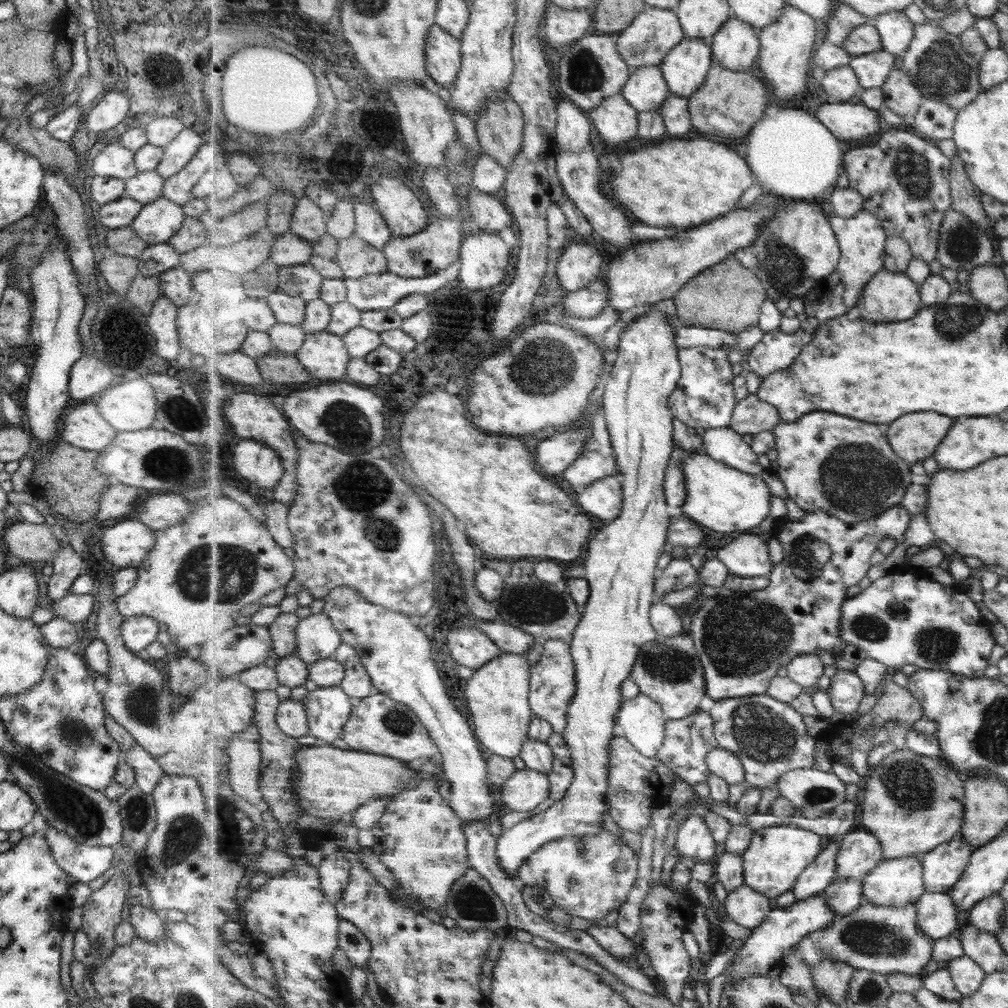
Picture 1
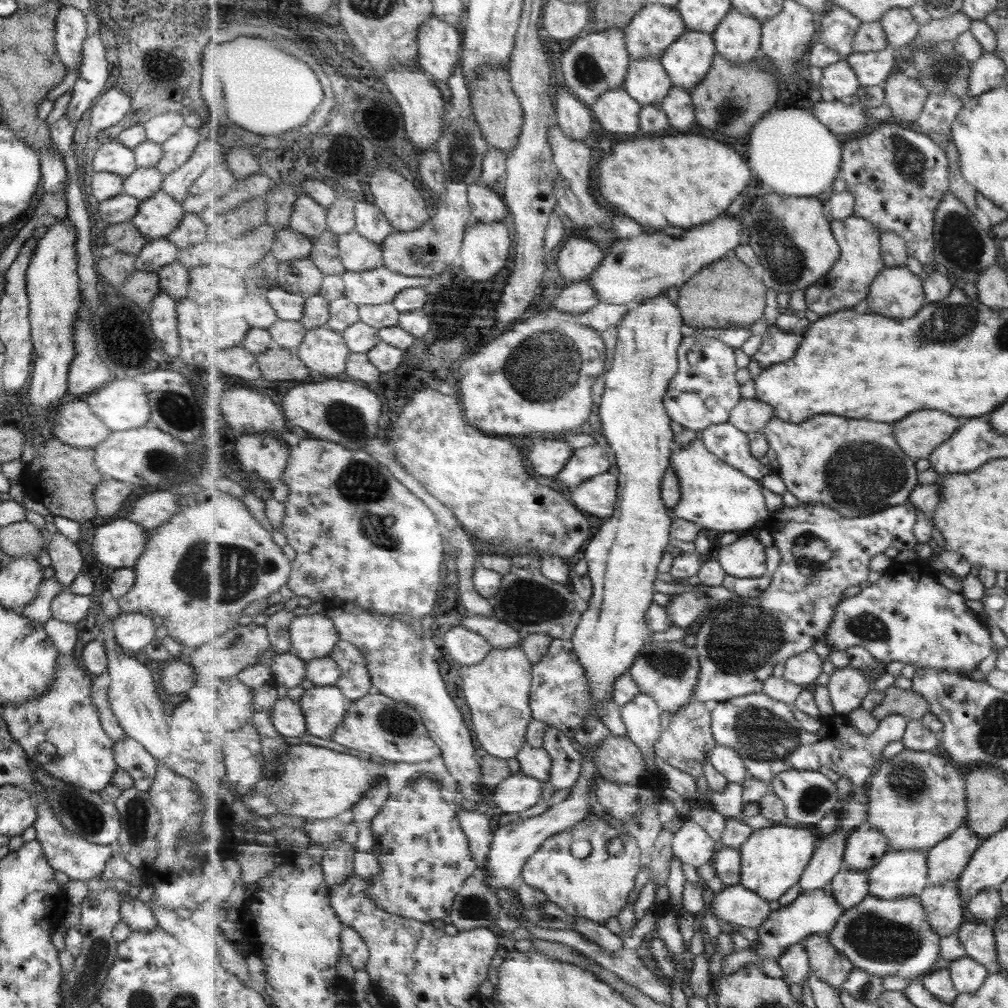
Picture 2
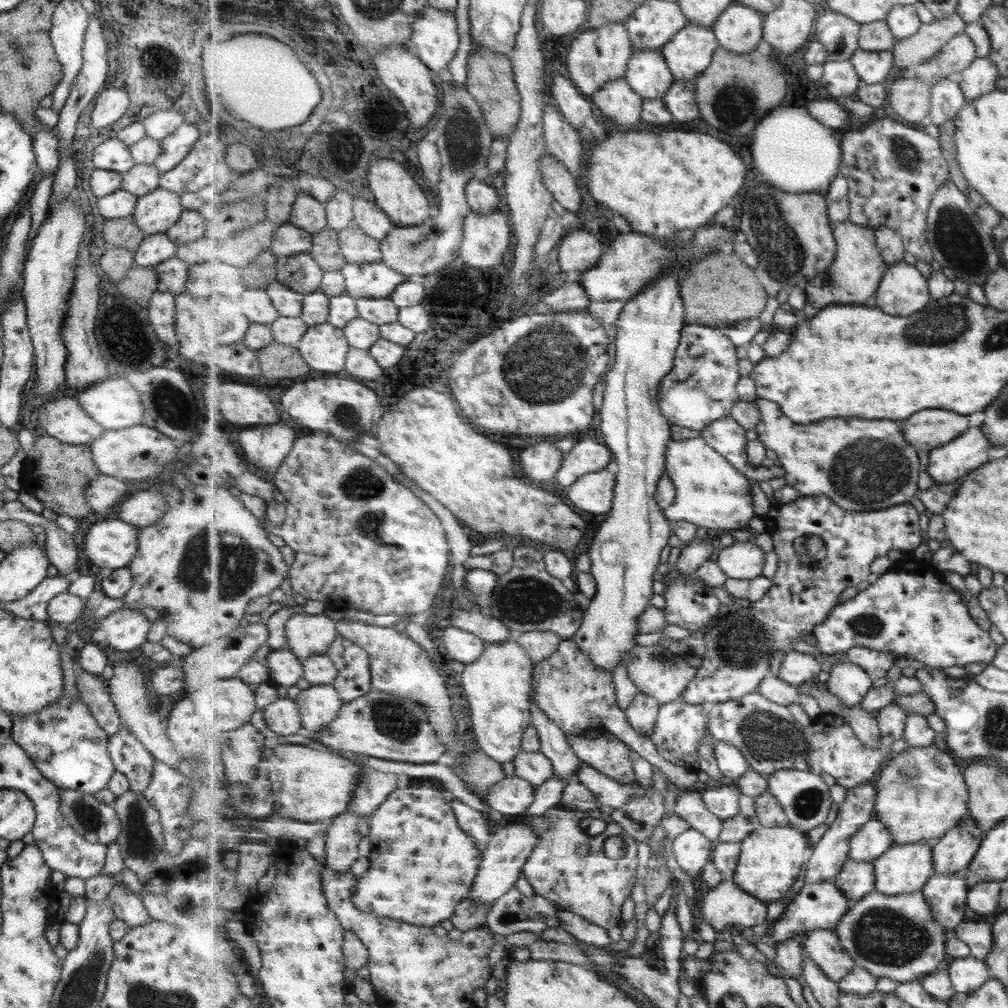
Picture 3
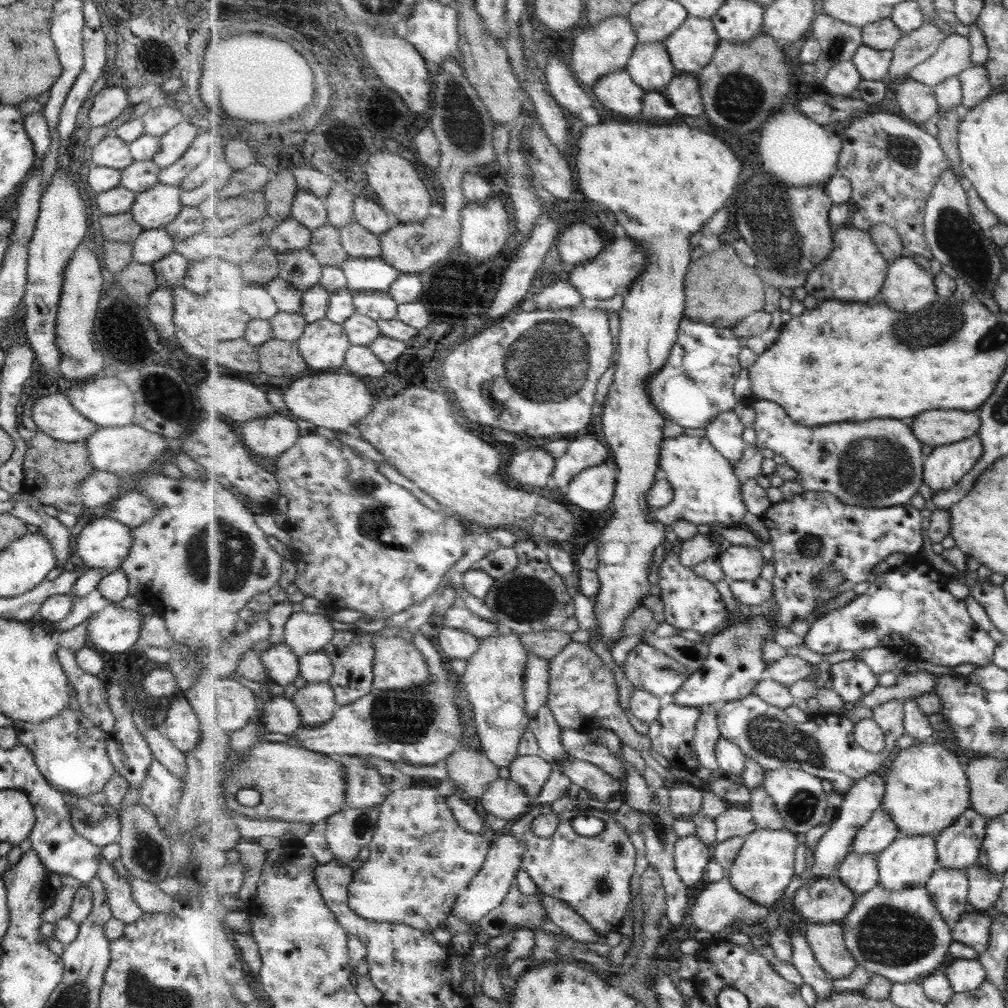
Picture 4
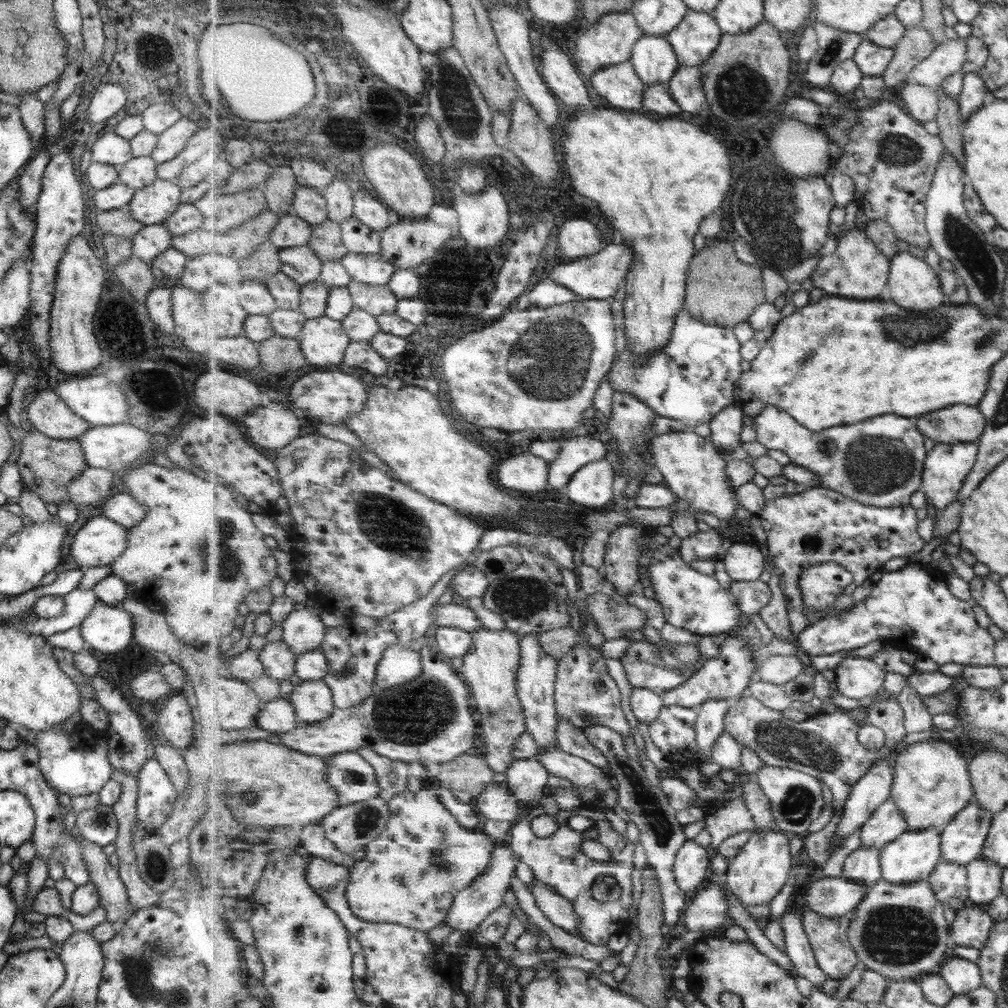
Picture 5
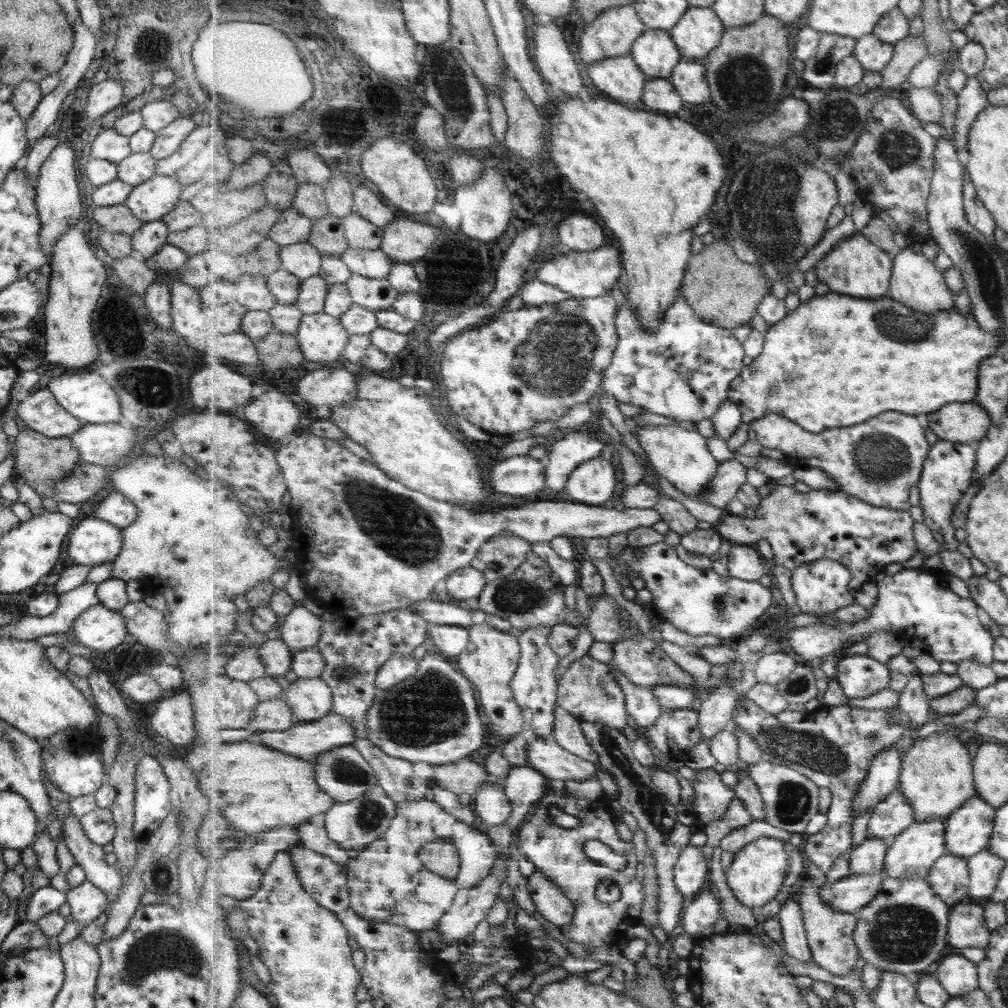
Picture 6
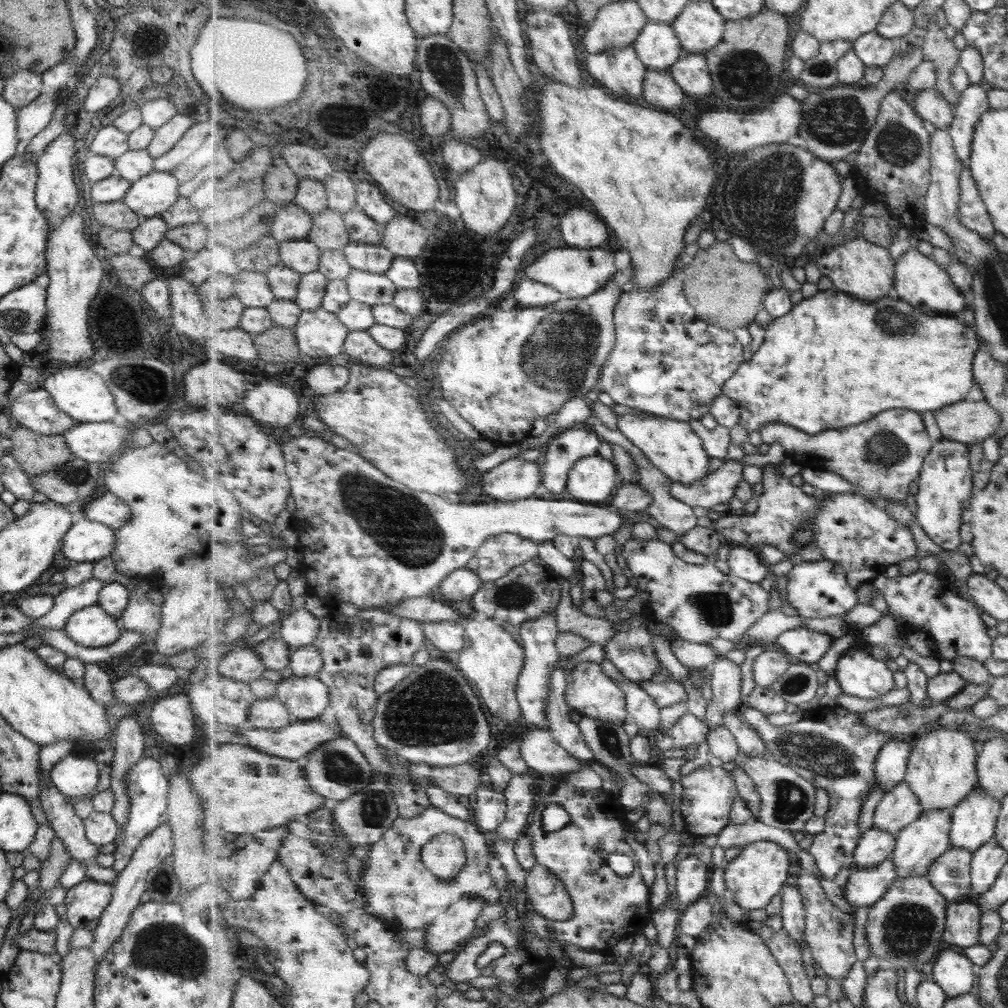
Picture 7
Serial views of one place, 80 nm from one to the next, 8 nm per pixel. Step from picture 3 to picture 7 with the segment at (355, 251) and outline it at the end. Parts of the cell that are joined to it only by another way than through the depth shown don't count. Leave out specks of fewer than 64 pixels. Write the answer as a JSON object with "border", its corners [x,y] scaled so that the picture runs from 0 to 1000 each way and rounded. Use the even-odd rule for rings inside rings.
{"border":[[[353,207],[339,213],[343,220],[347,238],[360,242],[378,242],[383,223],[372,220],[362,209]]]}

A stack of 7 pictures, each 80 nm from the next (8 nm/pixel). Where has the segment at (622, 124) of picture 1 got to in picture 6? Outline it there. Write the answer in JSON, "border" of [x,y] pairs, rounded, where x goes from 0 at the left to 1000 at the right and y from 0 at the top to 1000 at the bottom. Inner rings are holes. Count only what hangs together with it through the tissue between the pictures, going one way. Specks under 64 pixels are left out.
{"border":[[[626,53],[594,60],[582,65],[582,69],[590,85],[606,99],[630,108],[643,108],[638,99],[642,75]]]}

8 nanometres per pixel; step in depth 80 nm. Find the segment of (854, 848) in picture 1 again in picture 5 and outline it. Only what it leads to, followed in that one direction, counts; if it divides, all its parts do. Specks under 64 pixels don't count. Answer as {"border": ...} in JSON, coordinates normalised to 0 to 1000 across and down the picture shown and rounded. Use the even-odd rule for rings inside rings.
{"border":[[[884,791],[878,798],[874,798],[855,819],[853,826],[854,839],[876,842],[900,824],[899,810],[889,794]]]}

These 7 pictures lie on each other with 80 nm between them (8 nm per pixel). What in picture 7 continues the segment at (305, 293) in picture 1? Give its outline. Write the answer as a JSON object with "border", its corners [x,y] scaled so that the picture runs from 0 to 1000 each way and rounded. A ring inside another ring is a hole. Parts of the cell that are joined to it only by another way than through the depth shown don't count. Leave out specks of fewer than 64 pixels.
{"border":[[[307,236],[277,241],[280,262],[299,272],[316,269],[319,248]]]}

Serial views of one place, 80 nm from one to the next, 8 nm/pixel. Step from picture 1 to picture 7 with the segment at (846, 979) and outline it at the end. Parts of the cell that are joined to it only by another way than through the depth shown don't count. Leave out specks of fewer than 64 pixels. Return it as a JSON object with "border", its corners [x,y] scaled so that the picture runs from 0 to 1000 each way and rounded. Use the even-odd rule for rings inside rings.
{"border":[[[790,862],[790,864],[792,868],[787,875],[795,884],[800,899],[799,933],[804,939],[806,950],[821,969],[834,975],[851,954],[848,938],[846,938],[848,912],[846,908],[834,905],[826,895],[820,892],[813,871],[807,865],[800,862]]]}

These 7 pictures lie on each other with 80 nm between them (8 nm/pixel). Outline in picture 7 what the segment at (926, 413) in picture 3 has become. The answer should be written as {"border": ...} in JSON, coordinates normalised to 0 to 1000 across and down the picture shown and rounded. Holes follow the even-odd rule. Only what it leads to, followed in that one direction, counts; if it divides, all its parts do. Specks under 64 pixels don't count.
{"border":[[[964,395],[955,396],[950,400],[945,400],[927,409],[927,415],[934,431],[938,436],[949,438],[956,438],[960,441],[973,441],[973,439],[992,426],[991,408],[983,403],[977,395],[966,397]]]}

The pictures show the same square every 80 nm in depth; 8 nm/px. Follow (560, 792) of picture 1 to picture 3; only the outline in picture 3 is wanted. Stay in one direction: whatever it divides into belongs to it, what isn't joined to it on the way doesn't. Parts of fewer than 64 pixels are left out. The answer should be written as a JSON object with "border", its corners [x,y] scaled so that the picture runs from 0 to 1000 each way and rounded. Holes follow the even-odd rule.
{"border":[[[529,685],[526,688],[526,696],[528,719],[533,723],[537,736],[536,746],[547,753],[550,768],[563,778],[566,772],[573,770],[573,764],[579,756],[566,743],[562,726],[559,726],[559,723],[531,698]]]}

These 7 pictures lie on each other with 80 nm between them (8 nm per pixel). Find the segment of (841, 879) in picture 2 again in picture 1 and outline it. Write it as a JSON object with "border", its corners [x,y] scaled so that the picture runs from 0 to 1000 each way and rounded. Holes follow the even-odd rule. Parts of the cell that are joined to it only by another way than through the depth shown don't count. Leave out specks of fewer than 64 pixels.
{"border":[[[829,869],[816,885],[830,910],[848,905],[858,895],[857,872]]]}

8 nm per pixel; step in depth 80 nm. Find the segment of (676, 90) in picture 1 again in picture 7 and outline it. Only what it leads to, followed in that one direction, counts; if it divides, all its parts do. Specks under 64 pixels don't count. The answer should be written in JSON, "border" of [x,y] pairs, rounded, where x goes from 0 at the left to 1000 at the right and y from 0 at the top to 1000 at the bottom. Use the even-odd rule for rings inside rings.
{"border":[[[686,1],[666,28],[673,34],[678,51],[699,54],[716,42],[720,22],[706,2]]]}

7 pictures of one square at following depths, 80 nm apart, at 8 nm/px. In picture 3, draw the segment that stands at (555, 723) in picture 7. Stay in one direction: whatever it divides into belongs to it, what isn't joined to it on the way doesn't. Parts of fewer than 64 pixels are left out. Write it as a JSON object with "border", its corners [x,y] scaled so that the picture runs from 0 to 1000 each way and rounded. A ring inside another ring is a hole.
{"border":[[[563,729],[566,743],[580,759],[595,764],[598,768],[615,777],[632,779],[628,756],[624,746],[628,746],[621,736],[610,730],[594,730],[591,733],[578,729]]]}

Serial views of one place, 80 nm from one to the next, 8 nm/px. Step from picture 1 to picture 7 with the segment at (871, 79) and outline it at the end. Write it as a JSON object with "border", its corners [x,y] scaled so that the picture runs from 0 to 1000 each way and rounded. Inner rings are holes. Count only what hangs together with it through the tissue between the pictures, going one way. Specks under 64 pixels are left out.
{"border":[[[866,31],[852,37],[847,44],[847,52],[859,65],[879,66],[890,54],[890,48],[883,38],[878,38],[872,31]]]}

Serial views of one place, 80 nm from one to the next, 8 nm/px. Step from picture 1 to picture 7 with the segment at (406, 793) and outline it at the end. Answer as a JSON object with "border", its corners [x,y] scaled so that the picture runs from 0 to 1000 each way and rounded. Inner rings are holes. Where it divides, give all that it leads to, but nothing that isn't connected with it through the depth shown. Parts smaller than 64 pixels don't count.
{"border":[[[430,798],[410,812],[397,810],[380,831],[369,838],[365,851],[361,852],[363,859],[357,861],[359,867],[355,876],[363,893],[363,905],[400,922],[420,923],[461,887],[478,889],[485,898],[496,895],[495,881],[477,857],[475,822],[468,813],[451,812]],[[435,826],[449,826],[461,836],[463,855],[451,871],[432,869],[419,854],[420,840]]]}

